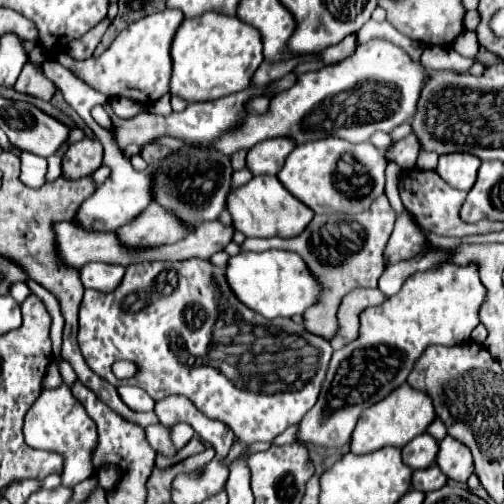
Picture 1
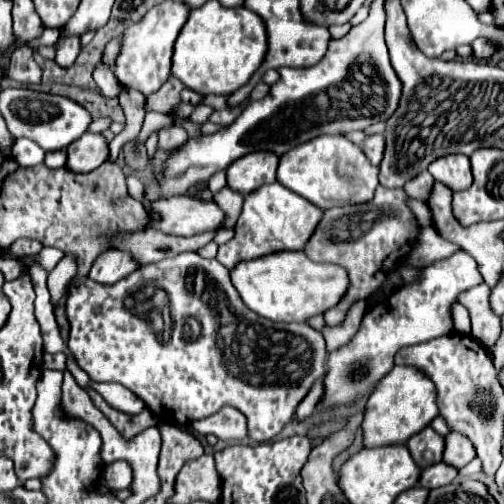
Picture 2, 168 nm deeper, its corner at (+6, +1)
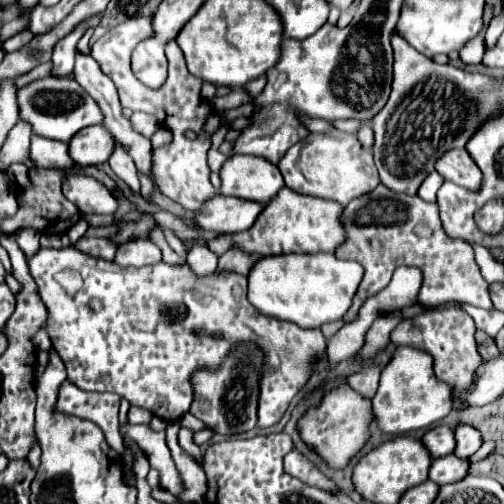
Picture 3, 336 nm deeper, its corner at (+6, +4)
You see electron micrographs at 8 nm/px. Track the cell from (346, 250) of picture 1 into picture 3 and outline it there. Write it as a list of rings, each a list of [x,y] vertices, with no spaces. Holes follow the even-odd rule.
[[[377,185],[371,193],[353,199],[341,215],[345,241],[337,245],[337,259],[353,259],[363,265],[365,275],[353,297],[353,305],[345,313],[343,321],[353,321],[361,303],[379,293],[391,281],[395,267],[413,265],[423,271],[423,287],[419,291],[419,303],[439,305],[445,301],[461,301],[473,307],[491,311],[487,281],[475,263],[473,249],[463,239],[453,239],[443,231],[439,221],[437,203],[427,203],[417,195],[395,193],[385,185]]]

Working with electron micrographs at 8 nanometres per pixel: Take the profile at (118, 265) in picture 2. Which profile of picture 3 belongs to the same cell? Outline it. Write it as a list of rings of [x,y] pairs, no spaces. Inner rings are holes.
[[[149,239],[133,241],[133,243],[123,243],[113,259],[121,267],[145,267],[161,261],[161,251],[155,243]]]

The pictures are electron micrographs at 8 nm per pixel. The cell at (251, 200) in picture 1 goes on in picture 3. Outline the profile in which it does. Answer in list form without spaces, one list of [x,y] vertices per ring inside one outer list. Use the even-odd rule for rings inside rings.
[[[281,187],[279,193],[265,205],[259,213],[253,227],[241,233],[231,233],[206,241],[209,249],[222,255],[230,247],[239,247],[247,255],[283,255],[283,253],[333,253],[337,243],[345,237],[341,231],[341,211],[343,205],[309,197],[291,191],[289,187]]]

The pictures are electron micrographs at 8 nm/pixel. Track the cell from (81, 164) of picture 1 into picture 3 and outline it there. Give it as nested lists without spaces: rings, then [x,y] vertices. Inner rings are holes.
[[[93,125],[81,129],[69,141],[69,157],[85,167],[85,165],[101,165],[113,153],[113,137],[103,125]]]

